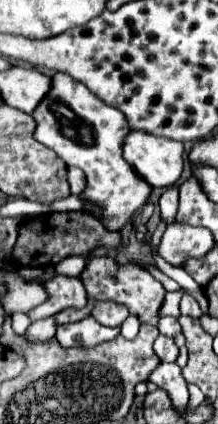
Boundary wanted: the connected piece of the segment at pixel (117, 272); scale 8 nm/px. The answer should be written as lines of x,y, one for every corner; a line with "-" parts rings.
93,256
89,260
89,264
85,266
83,274
79,276
83,282
85,282
85,290
87,290
87,298
89,298
89,304
87,308
83,310
75,310
75,308
67,308
65,312
59,312
55,316
57,324
67,324
67,322
77,322
77,320
83,320
85,316
91,314
91,308
97,300
115,300
119,304
125,304
131,314
137,314
137,318
141,320
141,324
151,324
151,326
157,326
159,322
159,308
165,300
165,288
161,286
161,282
157,282
147,270
139,268
139,266
119,266
113,258
109,256

